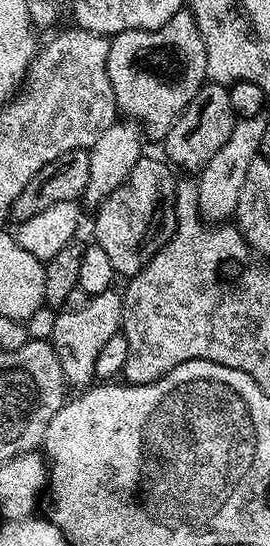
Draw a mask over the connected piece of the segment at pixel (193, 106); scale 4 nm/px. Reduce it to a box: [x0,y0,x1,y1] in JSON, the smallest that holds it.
[163,83,237,171]

